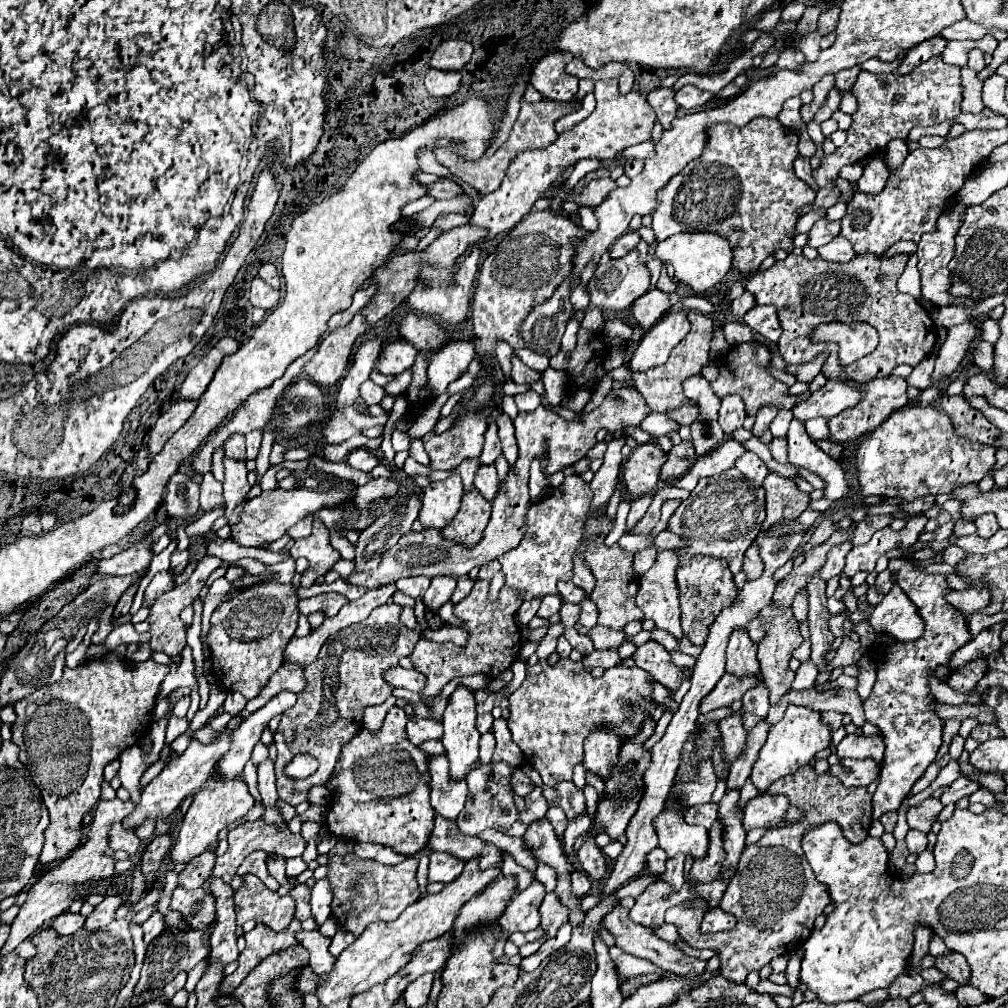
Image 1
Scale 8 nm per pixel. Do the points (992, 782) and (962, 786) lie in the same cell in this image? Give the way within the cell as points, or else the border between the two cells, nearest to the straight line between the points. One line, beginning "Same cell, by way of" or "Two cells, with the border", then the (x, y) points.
Two cells, with the border (961, 776), (967, 776), (972, 781), (978, 782), (982, 786), (982, 788)

